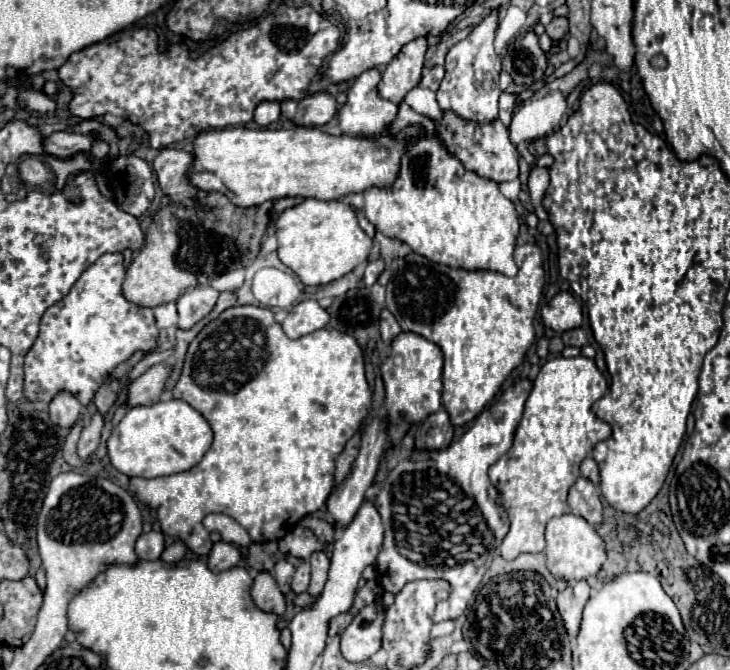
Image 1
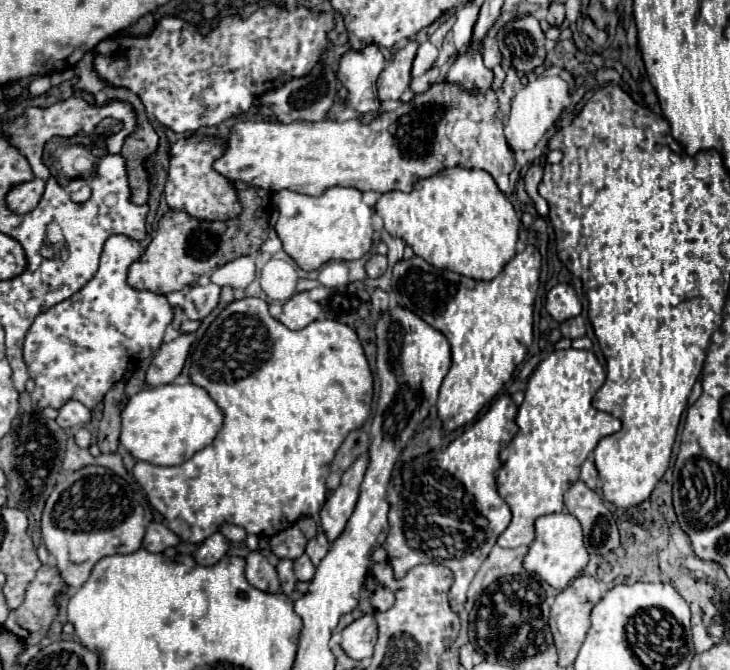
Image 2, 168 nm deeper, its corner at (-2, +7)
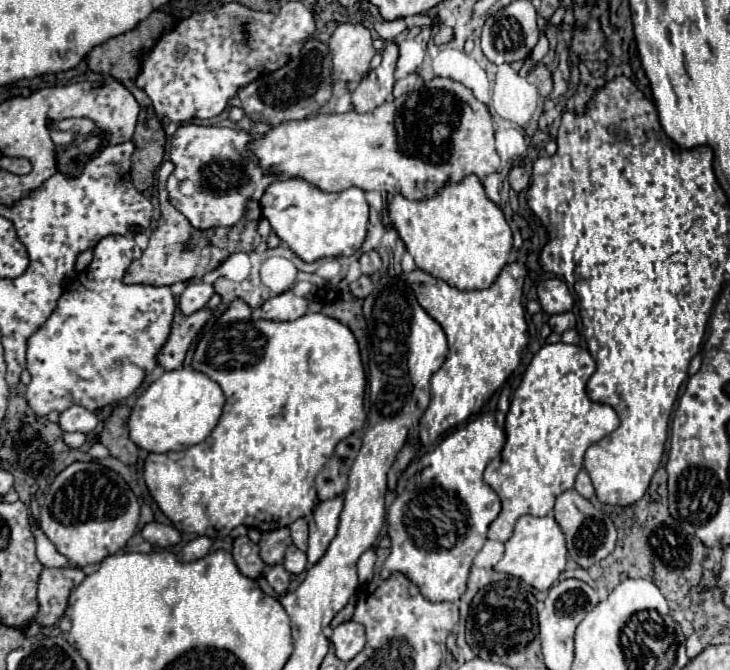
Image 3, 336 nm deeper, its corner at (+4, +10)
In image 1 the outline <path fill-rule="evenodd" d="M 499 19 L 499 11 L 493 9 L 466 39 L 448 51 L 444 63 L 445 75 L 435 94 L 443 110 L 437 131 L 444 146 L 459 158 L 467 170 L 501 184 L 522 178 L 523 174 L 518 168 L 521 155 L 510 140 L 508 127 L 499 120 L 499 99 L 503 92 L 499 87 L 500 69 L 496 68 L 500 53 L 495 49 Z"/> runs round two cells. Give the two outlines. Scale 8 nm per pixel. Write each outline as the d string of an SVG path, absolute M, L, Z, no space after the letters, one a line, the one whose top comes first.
M493 9L488 17L484 18L482 22L473 28L466 39L458 42L448 51L444 63L445 75L440 87L435 91L437 102L441 110L453 112L463 120L476 122L476 124L488 124L499 119L499 99L501 92L503 92L499 87L500 69L496 68L498 54L500 53L495 49L495 34L497 33L499 19L499 11Z
M443 111L437 131L444 146L459 158L467 170L472 170L478 176L494 180L498 184L522 178L523 174L518 168L518 161L521 163L522 160L521 155L510 140L508 127L499 119L488 124L476 124L463 120L453 112Z

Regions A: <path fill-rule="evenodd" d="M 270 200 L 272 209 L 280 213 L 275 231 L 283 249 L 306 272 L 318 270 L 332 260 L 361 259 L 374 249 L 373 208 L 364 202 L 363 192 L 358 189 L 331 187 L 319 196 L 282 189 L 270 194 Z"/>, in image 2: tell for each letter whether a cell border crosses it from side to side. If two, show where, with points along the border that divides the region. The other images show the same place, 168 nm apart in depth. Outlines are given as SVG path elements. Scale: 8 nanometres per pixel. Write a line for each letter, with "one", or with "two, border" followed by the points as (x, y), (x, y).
A: one

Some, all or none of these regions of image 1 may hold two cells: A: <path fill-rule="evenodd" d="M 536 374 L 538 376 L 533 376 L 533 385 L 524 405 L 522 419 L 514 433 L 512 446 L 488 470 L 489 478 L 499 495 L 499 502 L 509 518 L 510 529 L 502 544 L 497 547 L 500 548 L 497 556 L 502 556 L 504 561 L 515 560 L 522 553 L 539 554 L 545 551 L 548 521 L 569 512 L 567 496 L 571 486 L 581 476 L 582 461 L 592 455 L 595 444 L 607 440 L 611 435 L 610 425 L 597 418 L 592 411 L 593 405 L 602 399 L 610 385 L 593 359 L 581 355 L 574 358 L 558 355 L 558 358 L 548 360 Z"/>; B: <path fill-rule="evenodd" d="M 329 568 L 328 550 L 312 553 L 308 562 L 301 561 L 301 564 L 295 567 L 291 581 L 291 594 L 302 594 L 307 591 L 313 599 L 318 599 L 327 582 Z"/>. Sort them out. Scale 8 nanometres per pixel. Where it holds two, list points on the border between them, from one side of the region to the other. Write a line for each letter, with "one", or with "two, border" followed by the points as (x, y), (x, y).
A: one
B: two, border (308, 561), (310, 565), (310, 578), (307, 591)

